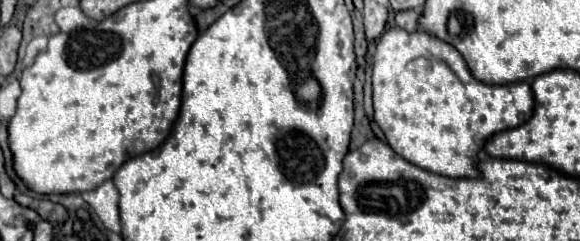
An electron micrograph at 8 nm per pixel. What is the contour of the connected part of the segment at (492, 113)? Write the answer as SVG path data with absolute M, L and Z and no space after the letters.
M391 27L383 33L373 55L373 107L375 121L397 155L417 167L427 167L427 171L435 171L437 175L451 175L453 179L459 179L459 175L479 175L479 171L475 171L475 163L479 163L479 153L487 139L497 131L505 131L527 121L535 107L535 99L529 83L485 85L469 73L461 53L453 45L423 31L407 33L399 27Z

